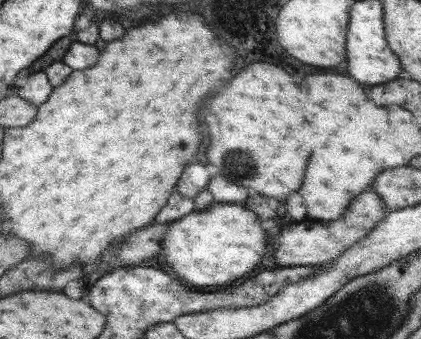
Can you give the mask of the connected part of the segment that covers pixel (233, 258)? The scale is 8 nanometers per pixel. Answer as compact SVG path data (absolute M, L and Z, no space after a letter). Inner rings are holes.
M212 201L202 211L194 210L169 223L168 232L162 236L162 254L174 276L184 283L192 286L220 286L230 284L248 274L252 268L256 268L266 252L266 242L266 234L260 230L256 216L248 212L242 204Z

